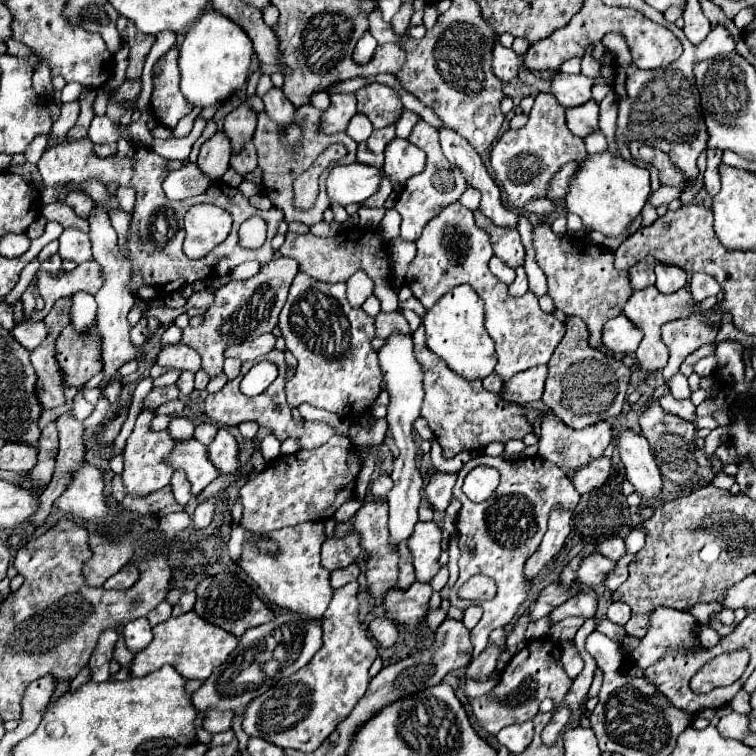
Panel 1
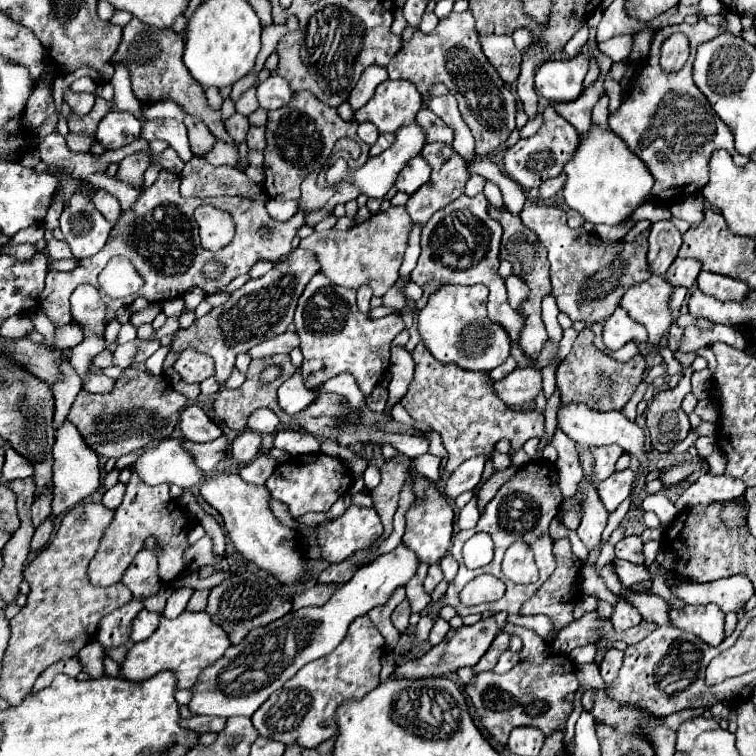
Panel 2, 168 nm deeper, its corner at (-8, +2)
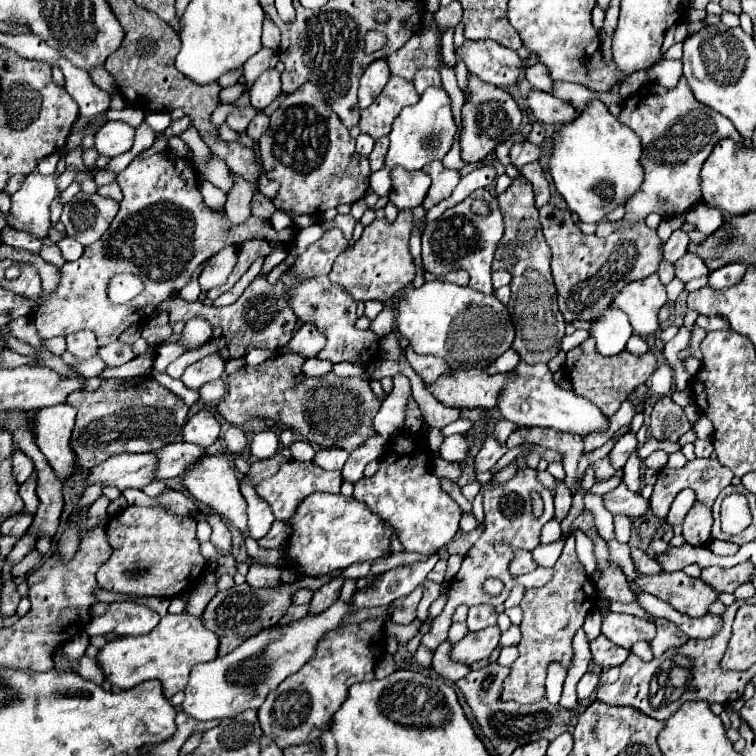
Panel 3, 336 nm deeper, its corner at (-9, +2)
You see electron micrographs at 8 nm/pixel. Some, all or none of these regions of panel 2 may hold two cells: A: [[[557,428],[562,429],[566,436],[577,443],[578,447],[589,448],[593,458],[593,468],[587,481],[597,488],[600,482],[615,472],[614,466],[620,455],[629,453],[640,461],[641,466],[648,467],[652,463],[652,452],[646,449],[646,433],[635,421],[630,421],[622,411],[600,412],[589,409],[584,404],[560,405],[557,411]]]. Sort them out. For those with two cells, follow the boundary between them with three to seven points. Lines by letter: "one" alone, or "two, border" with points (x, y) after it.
A: two, border (589, 448), (591, 446), (614, 443), (624, 451)

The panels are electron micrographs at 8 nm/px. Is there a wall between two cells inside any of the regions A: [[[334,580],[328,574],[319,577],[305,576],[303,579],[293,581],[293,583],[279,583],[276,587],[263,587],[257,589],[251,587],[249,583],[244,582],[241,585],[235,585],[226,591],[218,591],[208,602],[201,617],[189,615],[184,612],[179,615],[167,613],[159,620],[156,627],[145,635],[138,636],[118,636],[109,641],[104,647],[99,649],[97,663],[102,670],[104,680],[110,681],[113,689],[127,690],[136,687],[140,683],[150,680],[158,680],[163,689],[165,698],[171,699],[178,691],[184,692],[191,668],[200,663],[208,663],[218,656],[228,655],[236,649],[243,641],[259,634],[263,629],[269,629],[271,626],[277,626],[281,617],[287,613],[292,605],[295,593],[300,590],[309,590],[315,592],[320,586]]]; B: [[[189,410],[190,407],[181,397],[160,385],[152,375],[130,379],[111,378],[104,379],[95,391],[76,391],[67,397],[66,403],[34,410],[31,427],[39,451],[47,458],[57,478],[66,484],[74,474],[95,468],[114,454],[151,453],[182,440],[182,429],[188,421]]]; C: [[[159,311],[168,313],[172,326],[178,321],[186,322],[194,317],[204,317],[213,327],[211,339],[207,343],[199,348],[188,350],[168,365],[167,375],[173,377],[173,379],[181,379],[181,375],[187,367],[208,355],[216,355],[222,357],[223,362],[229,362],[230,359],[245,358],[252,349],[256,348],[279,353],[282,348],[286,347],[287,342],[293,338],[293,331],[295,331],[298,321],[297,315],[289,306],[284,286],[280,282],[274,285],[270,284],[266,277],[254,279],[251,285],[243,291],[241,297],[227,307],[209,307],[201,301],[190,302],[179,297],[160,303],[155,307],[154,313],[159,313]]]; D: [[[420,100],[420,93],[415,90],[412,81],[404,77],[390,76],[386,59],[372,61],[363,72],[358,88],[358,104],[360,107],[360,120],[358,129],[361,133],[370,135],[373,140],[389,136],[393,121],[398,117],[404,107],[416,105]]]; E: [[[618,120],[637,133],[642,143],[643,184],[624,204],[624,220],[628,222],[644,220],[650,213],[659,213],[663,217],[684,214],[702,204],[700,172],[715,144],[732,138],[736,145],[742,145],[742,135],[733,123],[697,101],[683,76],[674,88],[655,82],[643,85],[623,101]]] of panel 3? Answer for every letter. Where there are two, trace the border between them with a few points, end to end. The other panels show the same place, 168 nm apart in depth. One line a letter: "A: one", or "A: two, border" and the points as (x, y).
A: two, border (200, 617), (201, 622), (218, 639), (217, 656)
B: two, border (66, 402), (75, 410), (75, 421), (69, 445), (74, 454), (74, 465), (77, 472)
C: one
D: two, border (390, 76), (379, 94), (365, 108), (360, 110)
E: one

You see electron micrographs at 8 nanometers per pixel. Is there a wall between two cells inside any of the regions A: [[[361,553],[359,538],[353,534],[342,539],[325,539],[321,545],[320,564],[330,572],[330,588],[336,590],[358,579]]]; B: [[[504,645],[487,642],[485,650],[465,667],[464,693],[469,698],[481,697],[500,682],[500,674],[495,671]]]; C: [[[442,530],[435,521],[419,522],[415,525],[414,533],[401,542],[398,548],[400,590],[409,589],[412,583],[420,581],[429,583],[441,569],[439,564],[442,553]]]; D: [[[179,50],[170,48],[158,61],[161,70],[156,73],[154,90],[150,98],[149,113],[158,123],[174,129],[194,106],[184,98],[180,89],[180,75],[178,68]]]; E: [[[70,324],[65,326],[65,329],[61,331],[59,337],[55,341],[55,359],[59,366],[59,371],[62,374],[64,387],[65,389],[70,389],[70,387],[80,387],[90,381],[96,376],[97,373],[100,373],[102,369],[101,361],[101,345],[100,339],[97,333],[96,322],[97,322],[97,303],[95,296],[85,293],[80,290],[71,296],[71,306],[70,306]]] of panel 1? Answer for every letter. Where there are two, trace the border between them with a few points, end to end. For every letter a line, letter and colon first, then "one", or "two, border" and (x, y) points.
A: two, border (359, 561), (344, 567), (330, 572)
B: two, border (494, 669), (485, 681), (478, 681), (465, 676)
C: two, border (407, 542), (406, 546), (410, 553), (416, 579)
D: one
E: two, border (70, 323), (75, 330), (83, 334), (91, 327), (95, 327)

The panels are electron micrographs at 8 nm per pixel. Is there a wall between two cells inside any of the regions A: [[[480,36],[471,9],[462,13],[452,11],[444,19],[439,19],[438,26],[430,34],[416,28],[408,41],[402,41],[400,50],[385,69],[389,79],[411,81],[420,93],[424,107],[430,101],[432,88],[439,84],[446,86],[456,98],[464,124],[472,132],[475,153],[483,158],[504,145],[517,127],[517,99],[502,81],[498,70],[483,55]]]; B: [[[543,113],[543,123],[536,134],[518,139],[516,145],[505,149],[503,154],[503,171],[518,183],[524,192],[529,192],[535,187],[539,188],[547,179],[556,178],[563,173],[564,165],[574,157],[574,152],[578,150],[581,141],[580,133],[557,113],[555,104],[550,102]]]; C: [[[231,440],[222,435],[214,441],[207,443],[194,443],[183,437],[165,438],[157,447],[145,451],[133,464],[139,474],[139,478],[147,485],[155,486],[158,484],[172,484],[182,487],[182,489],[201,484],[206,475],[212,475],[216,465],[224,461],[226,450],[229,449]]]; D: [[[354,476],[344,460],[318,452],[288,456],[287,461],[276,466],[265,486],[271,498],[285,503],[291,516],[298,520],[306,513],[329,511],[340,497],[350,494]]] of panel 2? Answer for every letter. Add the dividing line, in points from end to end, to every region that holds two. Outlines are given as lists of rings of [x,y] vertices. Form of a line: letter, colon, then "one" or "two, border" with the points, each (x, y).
A: one
B: one
C: two, border (187, 440), (182, 445), (183, 447), (206, 474)
D: one

